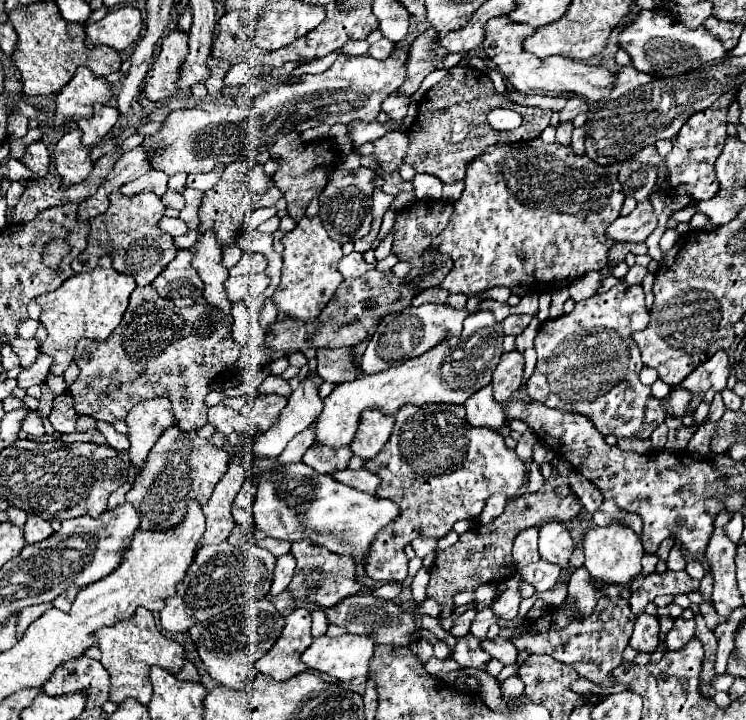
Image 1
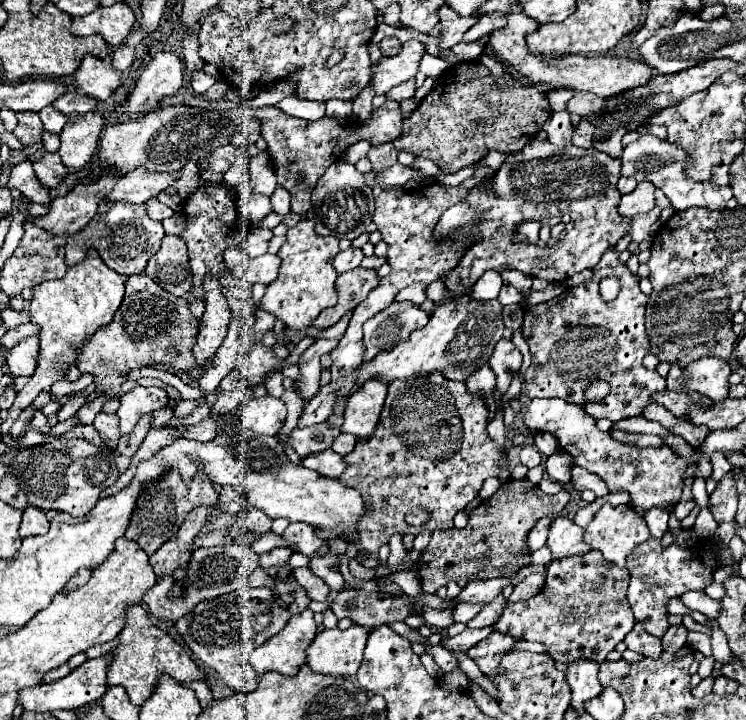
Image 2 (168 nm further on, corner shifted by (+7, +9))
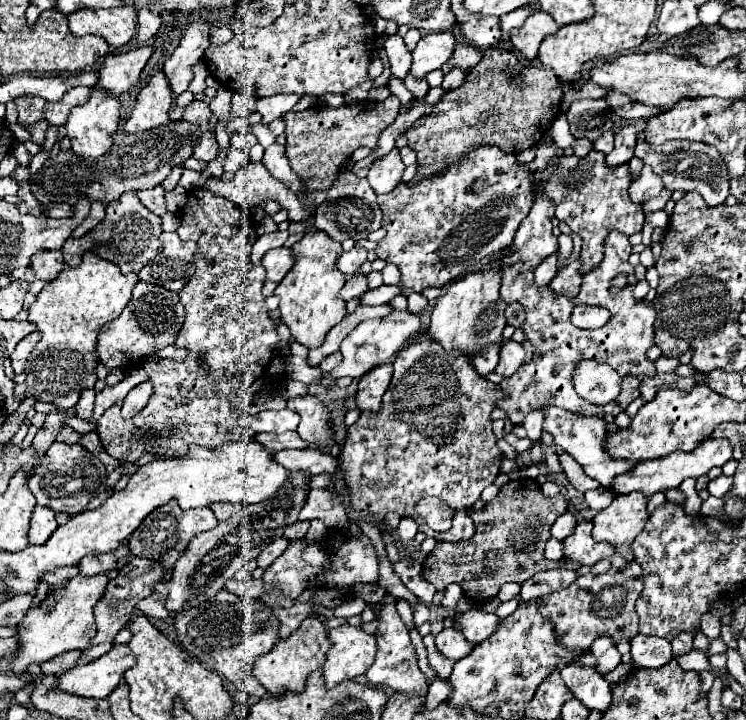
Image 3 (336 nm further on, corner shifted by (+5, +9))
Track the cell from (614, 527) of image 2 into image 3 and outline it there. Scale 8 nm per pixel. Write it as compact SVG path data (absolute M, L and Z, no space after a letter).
M630 492L616 496L612 504L596 514L592 536L596 542L608 542L626 560L634 560L630 544L642 532L648 520L646 496L642 492Z

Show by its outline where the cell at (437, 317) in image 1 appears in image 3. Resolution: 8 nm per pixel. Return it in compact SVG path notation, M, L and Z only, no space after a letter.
M394 310L384 318L374 318L374 320L364 320L362 324L358 324L342 342L340 352L342 352L342 362L338 364L338 368L334 368L330 372L332 378L342 378L342 376L350 376L350 378L360 378L364 376L368 370L372 370L374 366L386 364L390 362L392 356L396 356L398 350L402 350L404 344L408 344L414 336L418 336L420 332L420 320L416 314L404 310Z

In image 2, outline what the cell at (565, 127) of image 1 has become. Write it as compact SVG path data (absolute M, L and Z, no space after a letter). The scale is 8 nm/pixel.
M554 112L548 122L544 124L544 130L548 134L548 140L552 144L564 144L564 142L570 142L572 138L572 132L574 132L574 126L570 122L570 114L568 112Z

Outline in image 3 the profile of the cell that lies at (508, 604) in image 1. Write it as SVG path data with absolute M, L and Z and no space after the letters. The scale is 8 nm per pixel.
M468 610L468 612L458 612L454 616L454 628L466 634L466 640L472 644L480 644L486 640L498 626L498 616L488 614L482 610Z

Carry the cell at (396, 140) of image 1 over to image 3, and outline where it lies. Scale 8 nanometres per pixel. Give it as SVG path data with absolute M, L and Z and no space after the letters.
M388 96L384 102L358 102L358 104L344 104L340 108L328 108L328 106L312 106L304 112L286 112L282 120L286 122L286 156L292 164L292 170L298 172L300 178L306 180L310 190L328 190L334 180L340 174L340 168L344 162L352 156L354 150L360 146L376 148L378 136L396 120L400 112L400 100L396 96Z

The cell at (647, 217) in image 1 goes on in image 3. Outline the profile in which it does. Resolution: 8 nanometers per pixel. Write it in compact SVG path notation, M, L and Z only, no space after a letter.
M644 166L642 176L630 184L630 198L636 204L644 204L646 200L658 196L662 192L662 188L664 188L662 180L658 180L658 176L654 176L650 166Z

